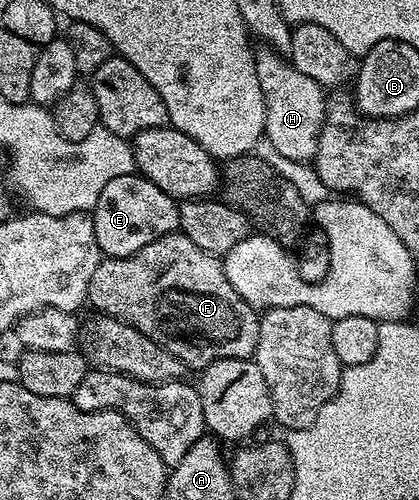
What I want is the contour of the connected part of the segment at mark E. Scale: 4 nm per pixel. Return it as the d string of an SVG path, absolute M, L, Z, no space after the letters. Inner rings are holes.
M131 172L122 174L118 178L113 178L111 182L106 182L102 194L98 194L98 202L93 206L91 213L92 225L94 226L94 238L98 238L98 246L105 257L126 258L133 256L142 246L150 246L158 238L166 234L177 231L180 227L180 204L166 190L158 190L154 182L150 182L146 177Z

